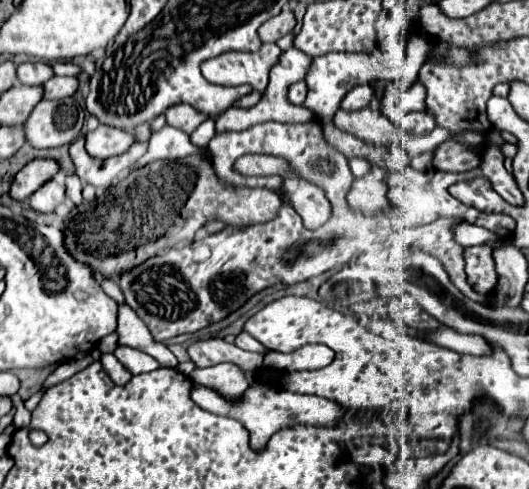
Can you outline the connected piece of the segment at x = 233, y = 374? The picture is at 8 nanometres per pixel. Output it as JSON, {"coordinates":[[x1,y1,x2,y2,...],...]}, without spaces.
{"coordinates":[[219,363,209,369,195,369,191,373,195,383,211,387,229,399,241,397,241,393,249,387,245,371,233,363]]}

